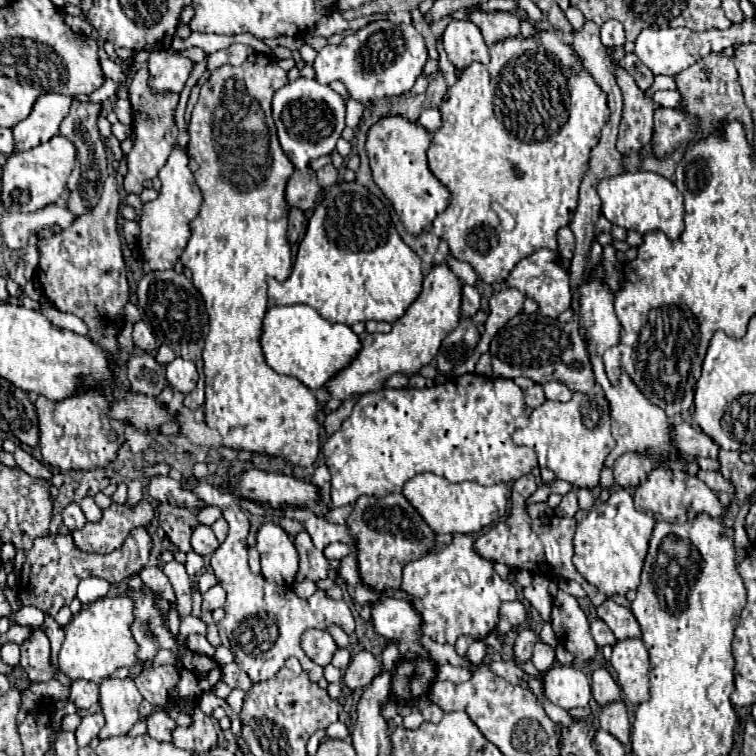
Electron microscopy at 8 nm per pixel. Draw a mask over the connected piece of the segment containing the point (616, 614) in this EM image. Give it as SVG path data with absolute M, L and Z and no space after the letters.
M606 598L606 602L596 608L596 612L598 612L598 618L602 618L608 624L608 628L614 632L616 640L642 636L640 626L638 626L632 610L618 606L612 598Z

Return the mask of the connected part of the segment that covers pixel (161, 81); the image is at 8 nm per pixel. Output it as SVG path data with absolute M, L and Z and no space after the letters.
M156 50L150 54L148 68L152 74L150 86L154 92L182 92L194 62L182 54L170 54L166 50Z

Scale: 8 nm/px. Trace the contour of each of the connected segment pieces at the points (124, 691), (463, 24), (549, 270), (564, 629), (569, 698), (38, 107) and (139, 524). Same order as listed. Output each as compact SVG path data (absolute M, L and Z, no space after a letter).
M106 678L100 684L100 706L106 716L106 724L100 730L98 738L106 740L112 736L126 736L130 728L138 722L138 706L142 694L138 692L134 680L116 680Z
M450 20L442 34L442 44L450 62L460 70L472 62L488 62L488 46L478 26L470 20Z
M536 250L528 258L520 260L516 268L506 278L508 288L520 290L526 298L532 298L538 302L538 312L548 318L558 318L564 310L570 308L572 302L572 290L568 284L568 272L558 264L558 254L554 250Z
M558 592L552 606L552 628L558 642L576 658L576 660L594 660L598 646L590 634L586 614L578 606L576 598Z
M556 664L548 670L548 676L544 680L544 694L552 704L562 706L564 710L576 706L588 706L590 682L584 672L572 666Z
M44 94L36 100L30 116L18 122L14 132L14 152L30 150L58 134L58 126L68 114L72 98L62 94Z
M140 500L136 506L112 502L102 510L102 518L98 522L86 522L84 528L72 530L70 534L82 552L108 554L120 548L134 528L146 528L154 516L154 506L146 500Z

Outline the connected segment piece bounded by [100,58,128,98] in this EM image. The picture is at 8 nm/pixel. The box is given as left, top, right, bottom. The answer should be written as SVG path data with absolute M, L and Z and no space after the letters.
M100 60L100 66L102 66L102 72L106 78L112 78L118 82L118 92L116 96L118 98L128 98L128 90L126 90L126 82L128 82L128 74L124 74L124 64L116 64L112 60Z

